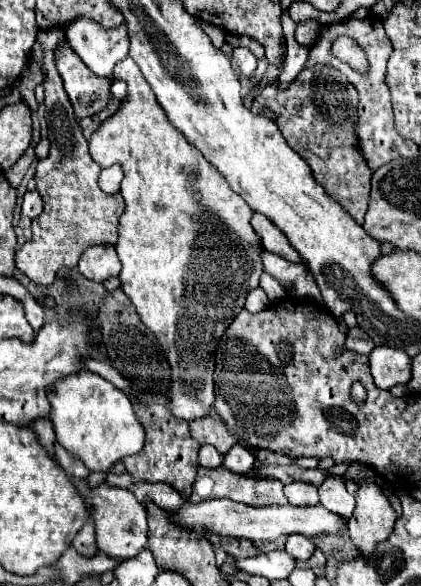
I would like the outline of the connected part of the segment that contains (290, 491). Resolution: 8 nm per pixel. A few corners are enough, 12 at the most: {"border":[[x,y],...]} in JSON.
{"border":[[309,482],[285,486],[285,496],[293,506],[319,504],[317,486]]}

